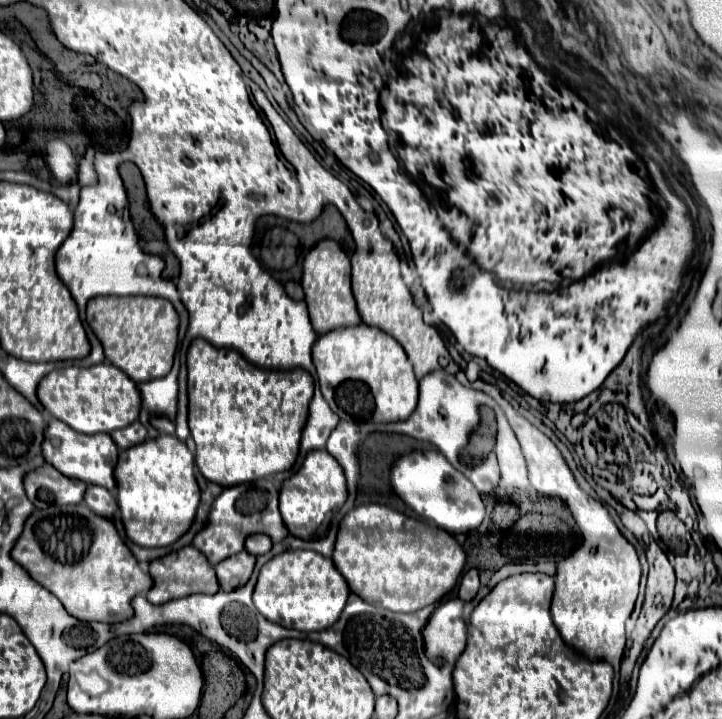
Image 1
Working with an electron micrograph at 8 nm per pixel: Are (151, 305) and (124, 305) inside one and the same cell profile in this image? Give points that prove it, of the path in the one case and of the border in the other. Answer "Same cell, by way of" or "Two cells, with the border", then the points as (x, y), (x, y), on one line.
Same cell, by way of (138, 300)

